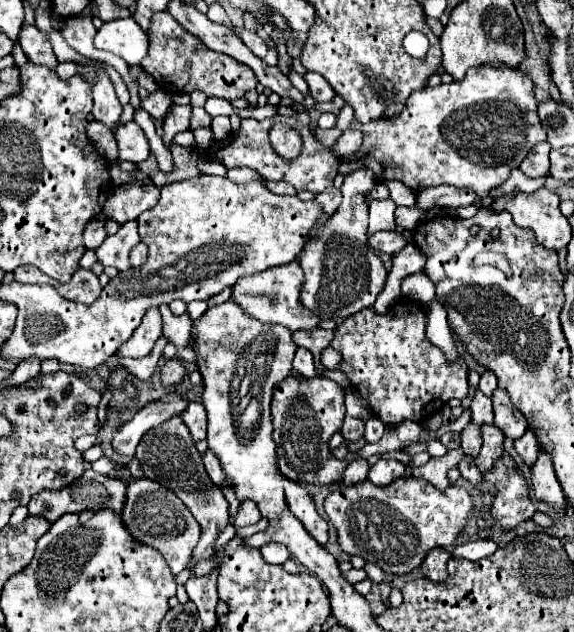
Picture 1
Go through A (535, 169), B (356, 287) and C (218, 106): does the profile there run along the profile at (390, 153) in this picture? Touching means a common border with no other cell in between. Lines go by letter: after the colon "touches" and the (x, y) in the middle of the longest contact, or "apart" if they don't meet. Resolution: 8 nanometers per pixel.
A: touches (530, 150)
B: touches (366, 168)
C: apart

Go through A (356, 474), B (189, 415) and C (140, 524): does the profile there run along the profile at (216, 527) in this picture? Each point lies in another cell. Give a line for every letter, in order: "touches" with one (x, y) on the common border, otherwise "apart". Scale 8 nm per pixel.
A: apart
B: touches (188, 428)
C: touches (185, 507)

